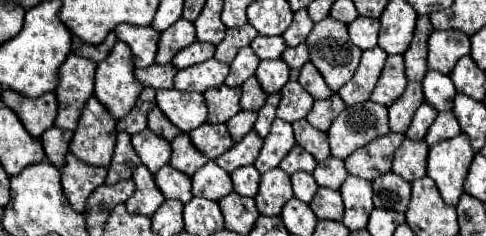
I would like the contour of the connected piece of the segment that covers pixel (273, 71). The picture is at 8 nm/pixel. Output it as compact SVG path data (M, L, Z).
M266 59L266 61L260 61L256 77L262 89L270 95L270 93L280 91L288 83L290 67L282 59Z

